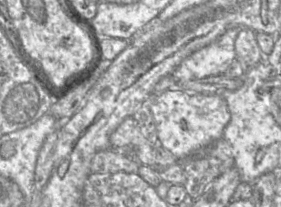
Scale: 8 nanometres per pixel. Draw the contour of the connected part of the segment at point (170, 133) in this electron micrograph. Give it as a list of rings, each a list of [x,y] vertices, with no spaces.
[[[170,88],[154,96],[151,112],[161,145],[182,161],[223,137],[230,121],[226,101],[217,94],[191,93]]]

